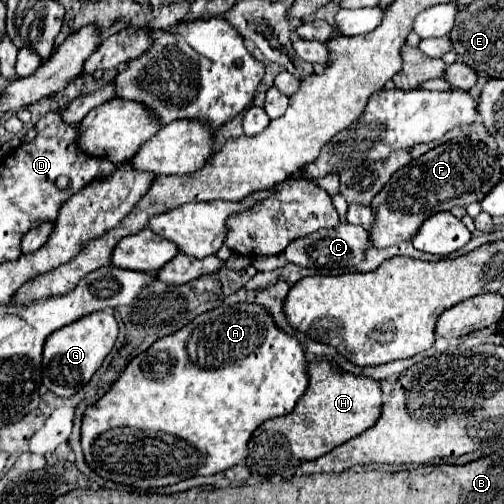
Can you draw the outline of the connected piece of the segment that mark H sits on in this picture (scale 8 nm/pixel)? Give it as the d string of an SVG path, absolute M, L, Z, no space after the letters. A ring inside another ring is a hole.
M311 361L307 365L307 375L309 375L309 385L307 393L303 393L301 401L297 401L295 409L283 417L273 417L261 423L255 433L249 439L249 453L245 465L253 475L261 475L265 479L273 479L285 471L285 467L295 467L295 461L311 461L317 459L331 449L343 445L345 441L357 437L359 433L367 431L369 427L375 425L375 421L381 415L381 387L379 381L363 375L351 375L345 371L335 371L327 361Z

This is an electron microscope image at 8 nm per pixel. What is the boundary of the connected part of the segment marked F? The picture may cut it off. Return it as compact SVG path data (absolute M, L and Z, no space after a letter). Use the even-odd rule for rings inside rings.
M465 137L451 139L427 151L419 159L393 173L391 181L373 199L371 207L377 217L371 233L375 247L389 247L401 241L411 241L423 221L435 213L449 211L451 207L467 207L481 201L503 177L503 167L495 151L481 141Z

